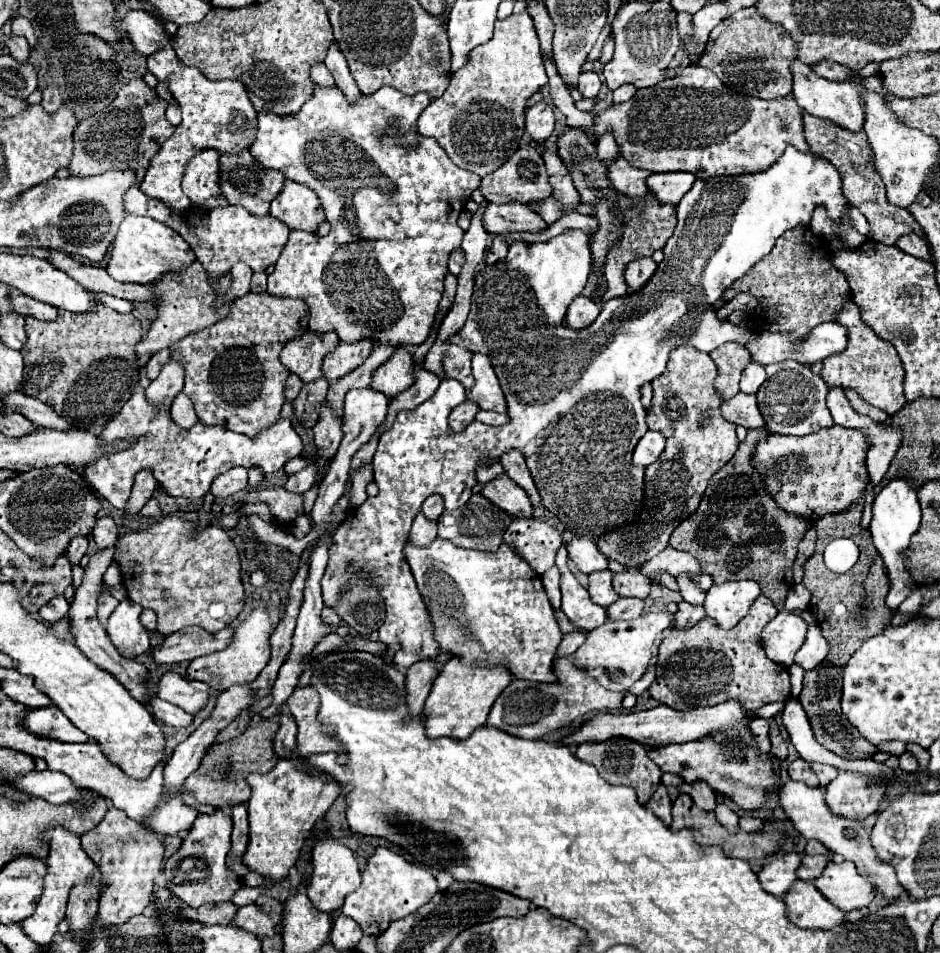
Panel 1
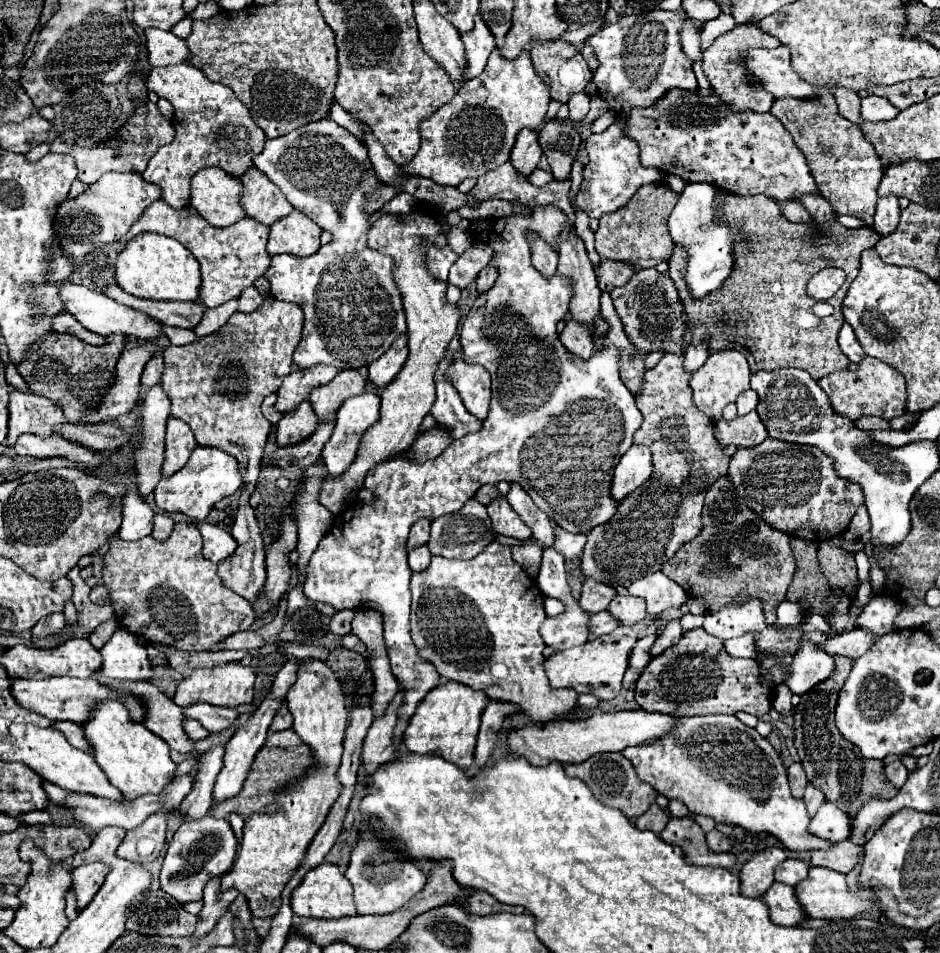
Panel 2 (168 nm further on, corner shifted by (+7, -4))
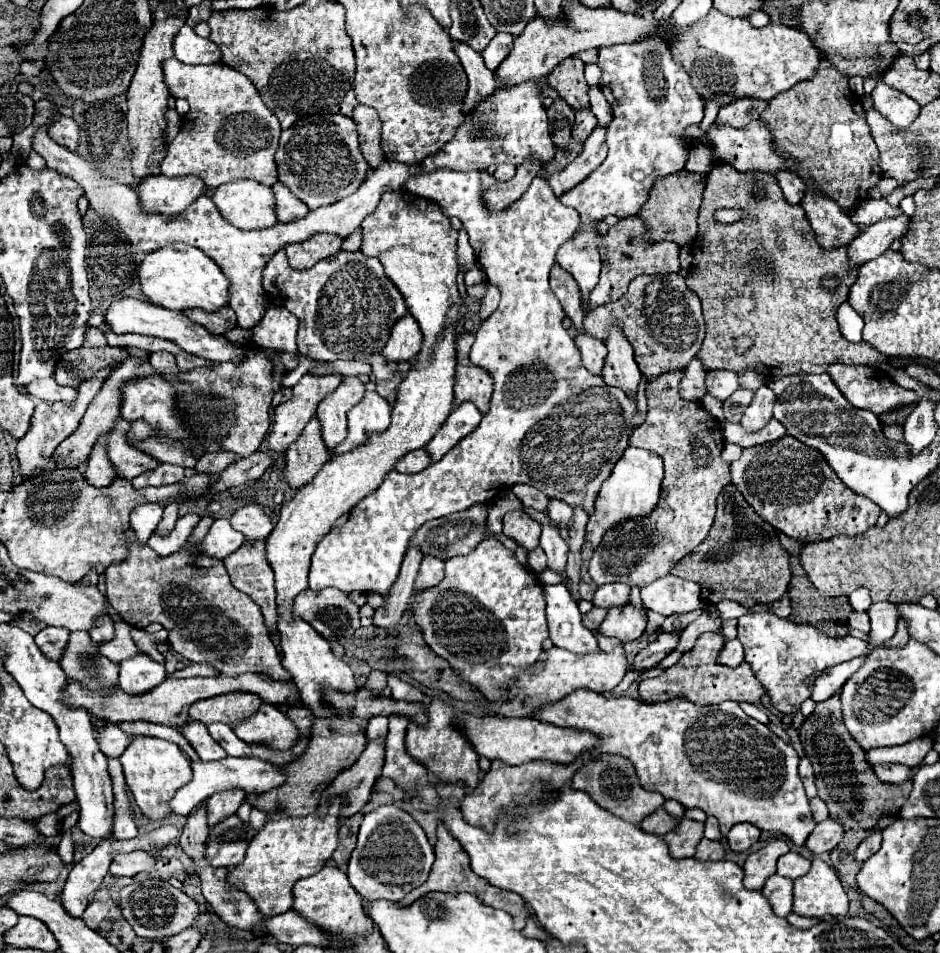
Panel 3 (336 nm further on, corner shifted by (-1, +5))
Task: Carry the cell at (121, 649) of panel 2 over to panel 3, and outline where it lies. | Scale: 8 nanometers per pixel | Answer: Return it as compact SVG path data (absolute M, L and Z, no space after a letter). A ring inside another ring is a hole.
M137 655L127 663L119 663L119 687L129 695L143 695L157 687L165 677L165 665L155 663L147 655Z

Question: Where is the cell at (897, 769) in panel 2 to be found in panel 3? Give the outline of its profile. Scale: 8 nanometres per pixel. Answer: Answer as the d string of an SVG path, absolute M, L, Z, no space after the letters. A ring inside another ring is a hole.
M877 765L873 771L883 783L903 783L911 777L911 769L901 765Z

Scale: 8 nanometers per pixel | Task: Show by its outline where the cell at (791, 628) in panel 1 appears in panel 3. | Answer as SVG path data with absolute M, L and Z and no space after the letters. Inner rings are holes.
M737 639L727 641L721 649L721 655L717 655L717 663L725 667L736 668L744 660L744 649Z

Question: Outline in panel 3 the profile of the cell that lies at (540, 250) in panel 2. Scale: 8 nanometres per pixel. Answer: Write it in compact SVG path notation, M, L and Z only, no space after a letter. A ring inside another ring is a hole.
M553 265L553 269L551 269L551 289L557 295L557 299L561 301L565 315L571 319L575 333L581 335L585 311L581 307L581 293L579 293L577 283L573 283L573 279L569 279L569 275L565 275L557 265Z

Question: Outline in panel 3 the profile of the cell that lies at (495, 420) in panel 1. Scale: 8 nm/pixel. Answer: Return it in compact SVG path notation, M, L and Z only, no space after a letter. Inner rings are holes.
M461 403L461 407L451 411L447 421L437 431L437 435L425 445L431 463L441 461L449 449L453 449L465 435L475 431L481 423L481 417L483 415L477 411L477 407L473 407L473 403Z

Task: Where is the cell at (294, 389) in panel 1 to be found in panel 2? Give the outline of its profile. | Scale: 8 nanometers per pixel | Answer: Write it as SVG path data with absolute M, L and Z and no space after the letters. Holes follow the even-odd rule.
M269 394L269 396L263 400L263 416L265 416L271 424L277 424L279 418L283 416L279 410L275 410L275 402L277 402L277 394Z

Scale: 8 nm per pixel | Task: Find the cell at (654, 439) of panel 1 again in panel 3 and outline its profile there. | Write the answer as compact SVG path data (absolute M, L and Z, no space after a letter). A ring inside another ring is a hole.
M627 447L625 453L621 455L621 459L615 463L611 477L603 483L603 487L597 495L597 501L595 501L595 511L591 513L591 519L587 523L585 539L591 545L591 549L595 551L599 547L603 535L609 529L615 529L619 523L651 515L659 501L661 481L663 481L663 463L661 463L659 455L653 455L651 451L645 451L645 449Z

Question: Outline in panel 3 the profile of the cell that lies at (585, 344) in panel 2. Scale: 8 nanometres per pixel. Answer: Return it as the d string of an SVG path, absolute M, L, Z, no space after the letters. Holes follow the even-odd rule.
M577 335L575 343L583 355L583 365L593 373L593 375L601 375L601 369L605 365L605 355L607 355L607 347L603 341L593 339L589 335Z

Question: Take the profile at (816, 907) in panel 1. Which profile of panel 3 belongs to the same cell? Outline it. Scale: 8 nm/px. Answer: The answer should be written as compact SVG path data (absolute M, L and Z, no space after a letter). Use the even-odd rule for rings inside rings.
M771 875L771 879L765 881L765 891L761 889L761 893L769 901L777 917L787 917L791 913L791 903L793 903L793 881L791 879L785 879L781 875Z

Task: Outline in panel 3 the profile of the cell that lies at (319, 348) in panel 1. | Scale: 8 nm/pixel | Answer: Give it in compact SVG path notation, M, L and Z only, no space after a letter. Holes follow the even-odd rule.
M301 377L301 381L293 387L293 397L287 403L277 405L273 411L275 421L267 437L269 449L285 455L287 447L299 439L305 425L315 417L317 405L331 395L339 383L339 377Z

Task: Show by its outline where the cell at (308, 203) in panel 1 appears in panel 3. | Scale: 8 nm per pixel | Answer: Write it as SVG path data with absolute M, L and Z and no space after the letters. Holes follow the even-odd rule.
M313 235L313 239L305 243L289 245L285 247L285 251L289 265L293 269L303 271L303 269L311 269L321 259L337 255L341 251L341 243L343 239L337 239L337 235Z

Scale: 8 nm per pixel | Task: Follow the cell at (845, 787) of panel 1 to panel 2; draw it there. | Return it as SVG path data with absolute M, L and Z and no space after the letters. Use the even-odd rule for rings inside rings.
M825 800L817 814L813 816L809 824L809 832L817 836L825 836L827 840L841 842L849 838L851 832L851 818L845 808L841 808L837 802Z

